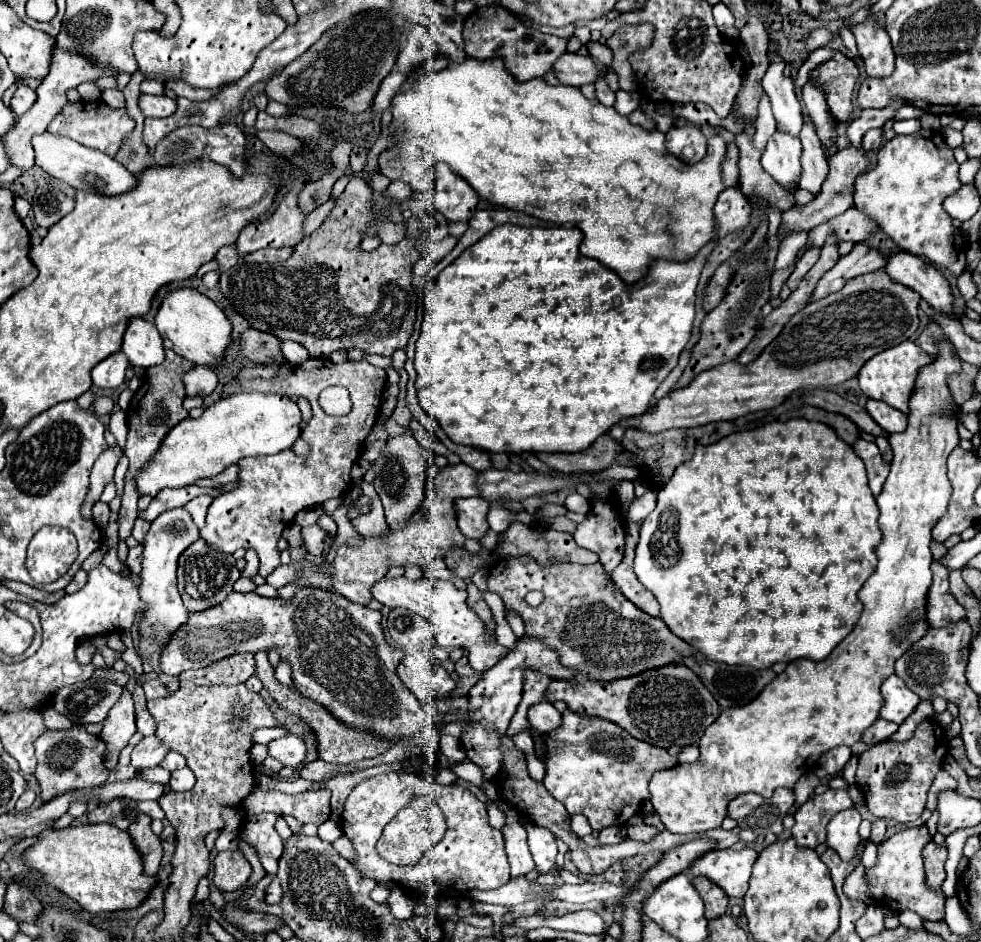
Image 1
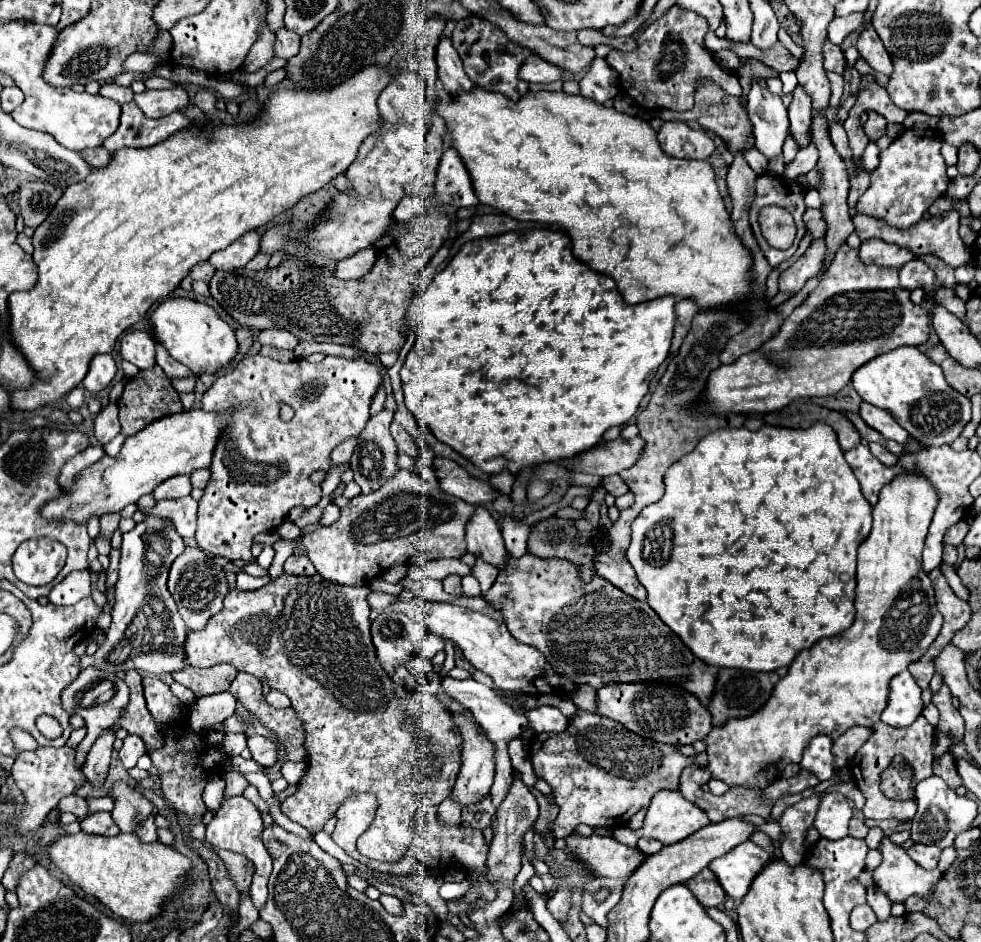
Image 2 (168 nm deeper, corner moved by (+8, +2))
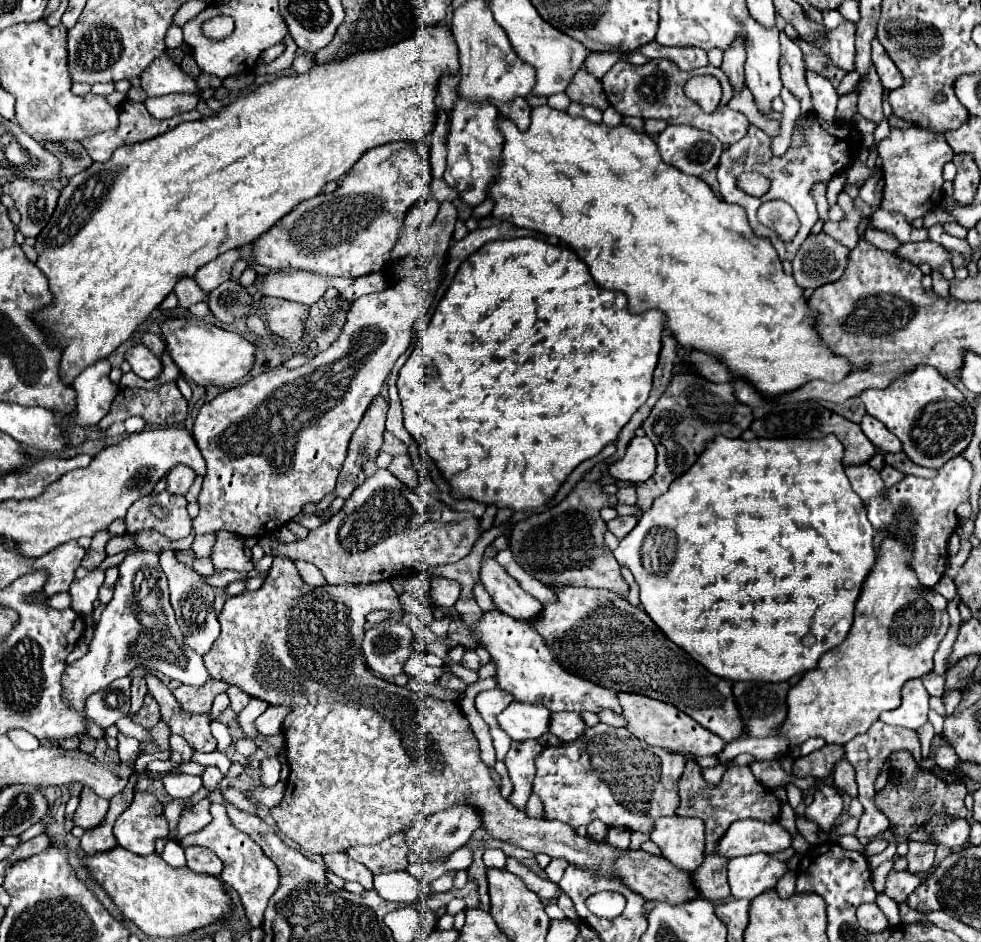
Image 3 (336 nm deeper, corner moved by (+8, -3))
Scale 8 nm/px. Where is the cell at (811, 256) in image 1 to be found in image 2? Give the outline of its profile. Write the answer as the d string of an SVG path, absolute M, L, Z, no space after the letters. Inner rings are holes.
M815 239L811 247L805 251L803 257L799 257L789 269L785 269L779 277L779 291L785 293L797 293L803 289L807 279L815 277L819 269L823 267L823 257L827 253L827 245L823 239Z

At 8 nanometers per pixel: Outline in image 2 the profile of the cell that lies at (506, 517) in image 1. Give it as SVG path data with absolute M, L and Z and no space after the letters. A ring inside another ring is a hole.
M503 517L501 521L501 533L508 554L514 558L520 558L527 553L527 537L529 537L529 527L511 519Z

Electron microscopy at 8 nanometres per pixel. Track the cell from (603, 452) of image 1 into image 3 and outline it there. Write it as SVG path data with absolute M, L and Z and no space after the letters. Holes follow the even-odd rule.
M633 438L625 450L625 456L617 462L613 462L607 468L607 474L615 478L617 482L645 482L651 478L655 470L655 446L653 442L643 438Z

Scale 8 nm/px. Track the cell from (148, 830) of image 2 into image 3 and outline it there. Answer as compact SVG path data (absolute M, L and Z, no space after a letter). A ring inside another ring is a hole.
M137 792L131 806L117 818L113 834L125 850L139 856L155 852L155 840L169 834L163 804L149 792Z

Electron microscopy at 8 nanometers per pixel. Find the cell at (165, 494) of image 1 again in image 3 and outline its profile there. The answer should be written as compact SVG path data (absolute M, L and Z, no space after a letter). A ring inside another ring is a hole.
M177 466L175 470L171 470L171 474L167 474L167 490L171 494L185 496L193 480L195 480L195 472L189 466Z

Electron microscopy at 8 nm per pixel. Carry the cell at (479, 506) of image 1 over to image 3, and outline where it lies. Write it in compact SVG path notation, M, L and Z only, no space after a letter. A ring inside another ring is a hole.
M493 556L483 558L479 578L489 596L493 598L497 610L517 620L533 620L539 614L541 602L537 598L531 598L531 594L527 594L519 586L519 582L509 576L503 566L499 566Z

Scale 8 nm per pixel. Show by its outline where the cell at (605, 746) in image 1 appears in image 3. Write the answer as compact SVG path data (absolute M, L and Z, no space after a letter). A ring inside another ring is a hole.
M599 722L591 728L585 728L585 732L575 742L545 746L545 750L535 760L537 774L533 780L533 792L543 800L547 818L567 822L571 828L587 826L593 820L601 820L609 828L621 826L627 830L651 832L657 818L673 816L677 810L677 782L685 770L685 762L687 756L683 754L647 746L647 742L641 742L625 728L615 728Z

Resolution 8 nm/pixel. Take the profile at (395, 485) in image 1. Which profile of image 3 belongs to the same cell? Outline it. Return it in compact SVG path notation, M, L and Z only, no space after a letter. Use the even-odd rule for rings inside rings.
M375 398L375 402L367 408L367 414L363 416L363 422L355 430L347 458L343 462L343 468L337 478L337 496L347 498L347 494L353 494L365 478L375 474L379 468L375 464L375 458L381 452L383 446L383 432L385 432L385 420L387 420L387 402L383 398Z

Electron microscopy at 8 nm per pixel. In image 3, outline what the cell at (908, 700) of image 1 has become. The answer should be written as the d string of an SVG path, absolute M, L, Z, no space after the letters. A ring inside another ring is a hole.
M921 678L907 680L901 690L903 702L899 708L885 712L879 716L881 722L891 724L891 726L903 726L917 730L927 722L927 712L929 712L929 694L921 682Z

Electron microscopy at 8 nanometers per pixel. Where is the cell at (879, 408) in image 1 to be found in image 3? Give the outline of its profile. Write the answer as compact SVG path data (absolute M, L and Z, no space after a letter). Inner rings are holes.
M865 414L861 420L861 430L865 432L865 436L881 450L885 452L901 452L903 444L899 442L899 438L895 438L895 434L891 434L887 430L887 426L883 426L879 420L875 420L873 416Z

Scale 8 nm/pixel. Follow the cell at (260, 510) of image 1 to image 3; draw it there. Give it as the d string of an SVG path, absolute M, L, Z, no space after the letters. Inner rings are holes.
M399 282L383 292L361 296L347 314L341 330L343 336L309 364L295 370L279 364L205 402L193 424L193 438L207 460L207 474L199 494L199 514L193 520L195 534L203 536L225 530L243 538L261 538L293 520L305 504L321 502L335 488L351 434L357 430L371 402L381 394L381 386L391 374L395 360L409 348L411 326L421 314L421 288L413 282Z

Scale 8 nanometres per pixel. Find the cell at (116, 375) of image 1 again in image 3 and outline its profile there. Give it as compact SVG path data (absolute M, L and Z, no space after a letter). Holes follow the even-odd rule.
M99 360L87 366L73 382L77 394L77 424L95 426L109 410L117 394L117 386L109 380L111 366Z

